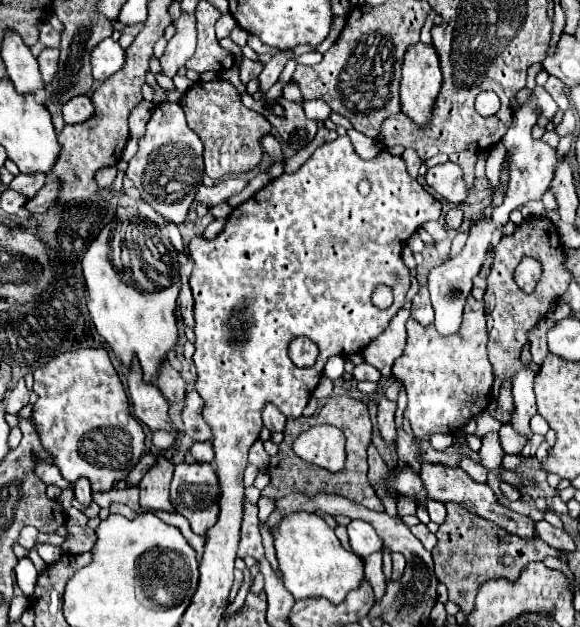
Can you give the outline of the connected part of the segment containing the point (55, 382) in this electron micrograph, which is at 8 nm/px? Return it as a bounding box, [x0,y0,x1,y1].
[30,349,144,491]

